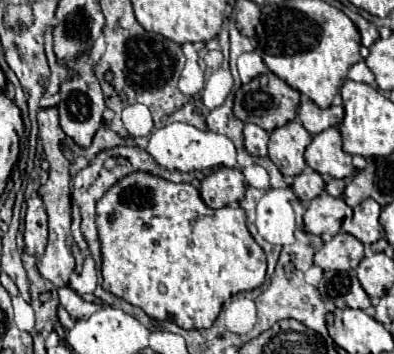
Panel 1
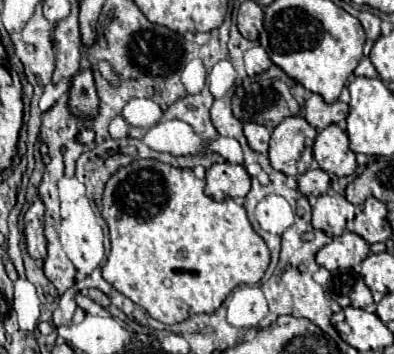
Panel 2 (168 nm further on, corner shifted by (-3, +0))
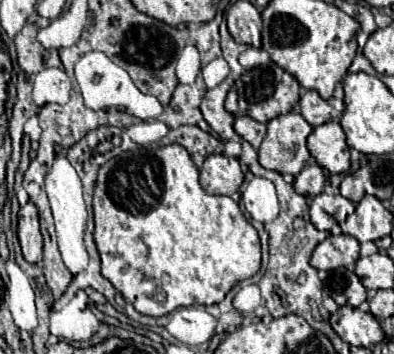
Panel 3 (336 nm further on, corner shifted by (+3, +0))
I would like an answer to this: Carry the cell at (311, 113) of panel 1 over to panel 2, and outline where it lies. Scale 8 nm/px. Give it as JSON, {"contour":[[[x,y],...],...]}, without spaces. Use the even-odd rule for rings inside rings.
{"contour":[[[316,93],[308,95],[306,105],[304,105],[304,117],[316,131],[322,131],[332,123],[340,123],[340,119],[344,121],[346,115],[348,115],[348,105],[346,103],[336,101],[332,105],[328,105]]]}

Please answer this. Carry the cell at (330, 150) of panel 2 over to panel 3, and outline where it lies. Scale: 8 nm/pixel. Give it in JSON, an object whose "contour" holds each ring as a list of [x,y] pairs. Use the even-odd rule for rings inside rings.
{"contour":[[[338,121],[316,127],[308,137],[308,149],[328,173],[346,173],[350,169],[350,147]]]}

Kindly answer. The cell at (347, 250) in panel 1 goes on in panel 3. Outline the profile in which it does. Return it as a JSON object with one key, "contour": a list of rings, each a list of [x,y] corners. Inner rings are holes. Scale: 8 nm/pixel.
{"contour":[[[328,235],[322,243],[316,245],[312,257],[310,257],[310,265],[316,269],[324,269],[324,271],[332,271],[338,267],[348,267],[352,263],[356,263],[356,259],[360,257],[358,253],[358,241],[350,235]]]}

